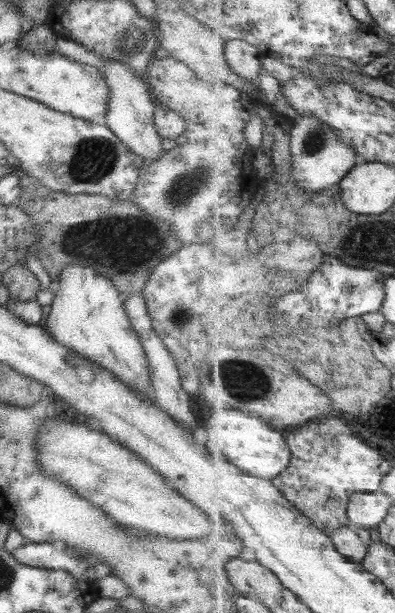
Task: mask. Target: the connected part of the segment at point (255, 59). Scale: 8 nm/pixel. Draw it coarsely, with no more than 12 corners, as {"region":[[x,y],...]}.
{"region":[[227,41],[225,58],[239,75],[256,81],[261,50],[246,41]]}

